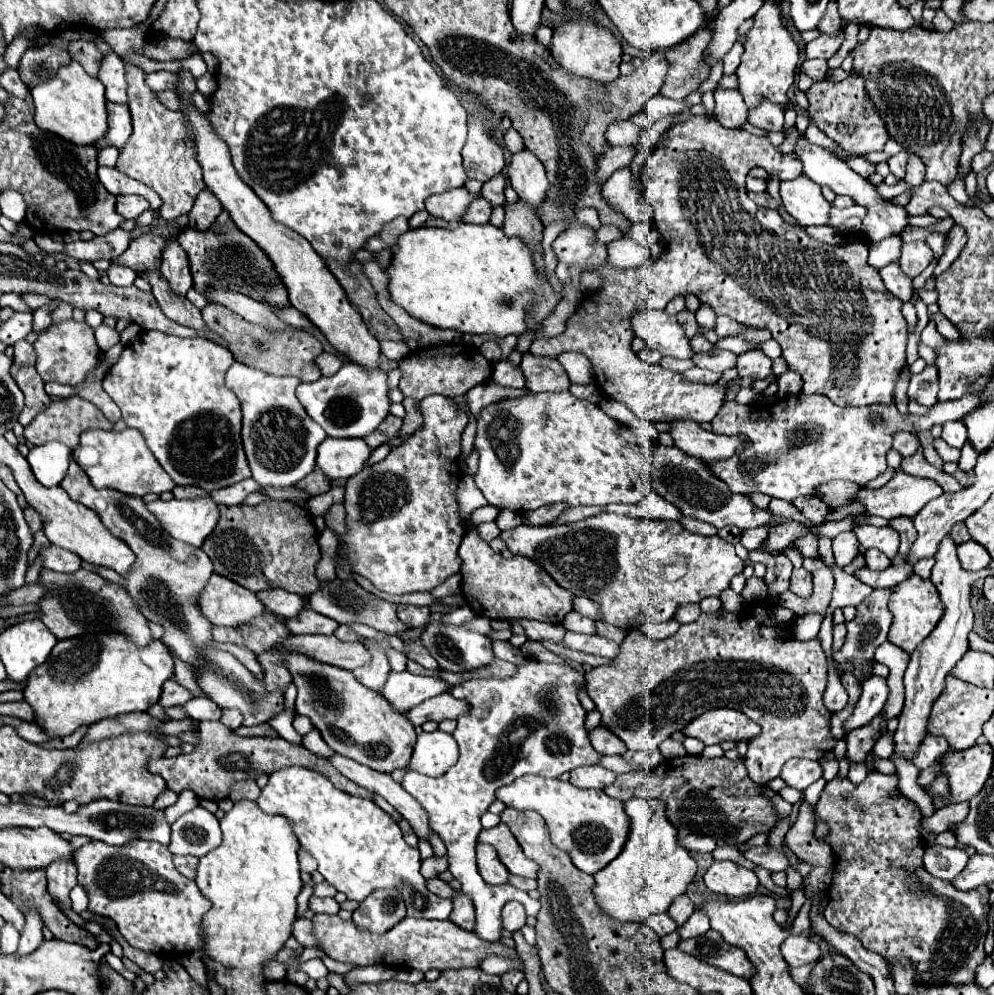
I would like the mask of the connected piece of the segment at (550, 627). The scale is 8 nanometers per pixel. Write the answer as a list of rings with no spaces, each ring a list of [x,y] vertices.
[[[515,619],[511,621],[519,622],[525,630],[527,637],[534,641],[552,641],[562,645],[564,637],[564,627],[560,624],[549,624],[536,620]]]

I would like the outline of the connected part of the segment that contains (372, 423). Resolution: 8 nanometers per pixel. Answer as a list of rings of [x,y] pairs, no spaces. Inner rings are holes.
[[[345,362],[343,368],[333,376],[323,376],[317,382],[299,384],[297,398],[301,400],[307,414],[331,438],[363,438],[375,432],[389,414],[387,374],[383,370],[367,372],[353,362]]]

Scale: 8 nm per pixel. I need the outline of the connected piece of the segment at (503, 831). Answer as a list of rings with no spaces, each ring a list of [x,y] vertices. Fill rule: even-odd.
[[[499,824],[495,828],[483,830],[479,834],[479,842],[481,844],[491,844],[497,850],[499,860],[507,866],[507,870],[515,876],[523,876],[523,878],[537,878],[537,862],[529,860],[521,846],[517,844],[515,836],[511,834],[511,830],[507,828],[507,824]]]

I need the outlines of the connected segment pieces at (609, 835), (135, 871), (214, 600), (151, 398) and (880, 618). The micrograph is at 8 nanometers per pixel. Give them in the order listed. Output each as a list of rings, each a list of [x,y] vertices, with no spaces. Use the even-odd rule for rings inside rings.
[[[527,774],[517,778],[513,784],[499,788],[497,798],[505,806],[539,812],[547,822],[551,844],[567,852],[573,864],[591,876],[619,856],[629,832],[629,818],[625,816],[621,800],[609,798],[603,790],[581,790],[571,782],[561,782],[559,778]]]
[[[133,838],[123,846],[91,840],[75,850],[73,858],[79,870],[77,882],[89,896],[89,910],[111,918],[123,938],[139,950],[155,954],[175,950],[175,954],[181,954],[201,950],[205,944],[201,928],[211,902],[201,894],[193,880],[187,880],[175,870],[171,856],[167,846],[141,838]],[[147,874],[159,880],[147,880]]]
[[[213,574],[205,592],[201,594],[201,612],[215,624],[215,626],[243,626],[249,624],[257,616],[273,616],[287,628],[287,620],[269,612],[255,592]]]
[[[147,330],[123,348],[119,360],[105,376],[103,388],[121,408],[121,418],[129,428],[137,428],[145,436],[147,446],[175,484],[193,484],[213,492],[251,476],[241,442],[241,402],[225,386],[225,370],[233,362],[231,352],[211,340],[179,338],[159,330]]]
[[[873,590],[871,596],[867,596],[865,602],[861,602],[857,606],[857,616],[851,622],[845,622],[845,626],[847,626],[845,644],[843,644],[843,648],[839,652],[833,654],[835,662],[839,664],[839,668],[843,672],[845,672],[845,666],[847,664],[853,664],[853,676],[859,682],[863,682],[869,676],[869,672],[871,672],[871,668],[875,664],[875,658],[873,658],[875,648],[887,640],[887,630],[889,630],[889,624],[893,620],[889,616],[889,610],[885,608],[887,598],[889,598],[889,590]]]

